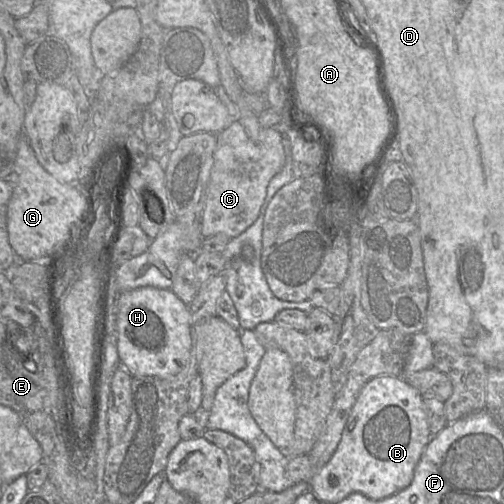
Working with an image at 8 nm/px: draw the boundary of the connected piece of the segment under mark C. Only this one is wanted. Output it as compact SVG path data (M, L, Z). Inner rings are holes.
M232 121L215 134L217 144L214 163L210 172L202 218L202 233L205 238L226 236L230 239L240 236L265 212L267 187L271 179L283 167L284 140L276 130L261 126L263 142L251 140L246 130L237 121Z

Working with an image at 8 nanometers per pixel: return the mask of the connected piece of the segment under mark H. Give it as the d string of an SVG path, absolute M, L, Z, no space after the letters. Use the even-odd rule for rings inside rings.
M142 287L123 292L116 310L118 356L133 377L173 377L185 368L193 345L192 312L171 289Z

